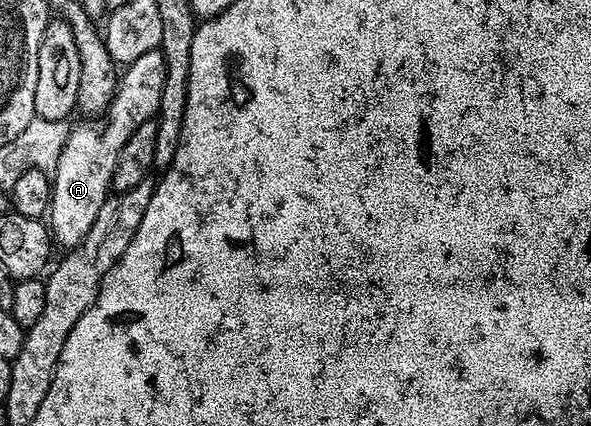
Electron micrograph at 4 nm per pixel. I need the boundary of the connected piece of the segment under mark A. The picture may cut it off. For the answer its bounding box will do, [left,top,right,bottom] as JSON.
[48,48,165,251]

